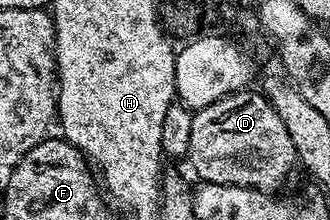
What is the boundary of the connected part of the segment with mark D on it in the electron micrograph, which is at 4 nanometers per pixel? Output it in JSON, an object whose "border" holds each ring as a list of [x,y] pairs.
{"border":[[[243,88],[238,93],[231,93],[219,101],[209,103],[203,109],[194,110],[186,160],[191,161],[191,169],[200,177],[200,182],[208,185],[236,185],[275,195],[286,183],[287,176],[297,169],[293,139],[289,139],[289,131],[285,131],[281,115],[273,111],[262,92],[250,91],[250,88]]]}

